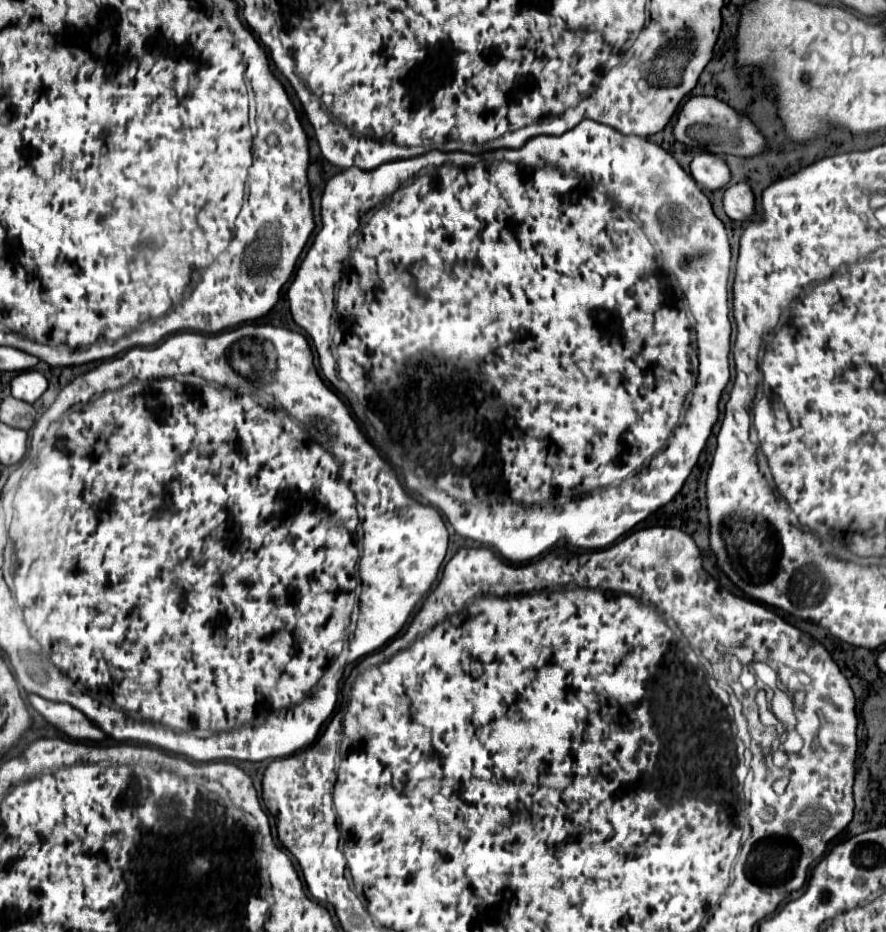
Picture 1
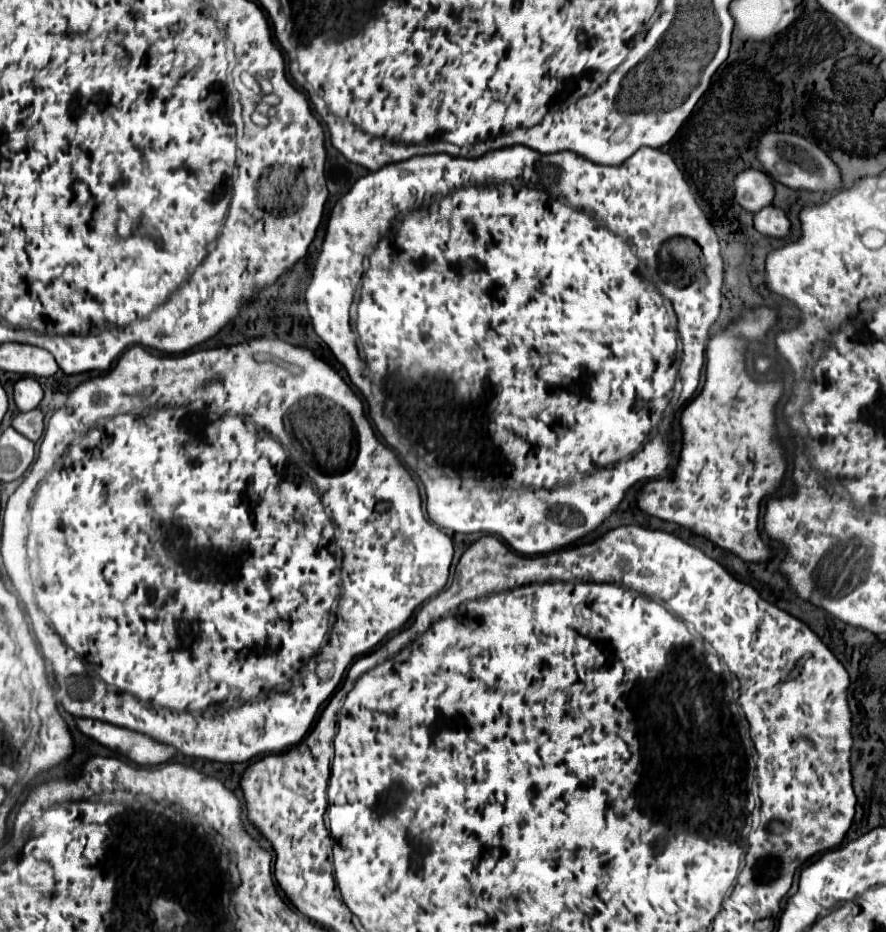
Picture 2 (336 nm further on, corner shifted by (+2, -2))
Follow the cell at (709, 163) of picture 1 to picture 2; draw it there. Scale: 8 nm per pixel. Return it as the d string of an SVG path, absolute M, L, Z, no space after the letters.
M745 170L735 178L735 200L749 212L771 206L775 198L773 180L759 170Z

